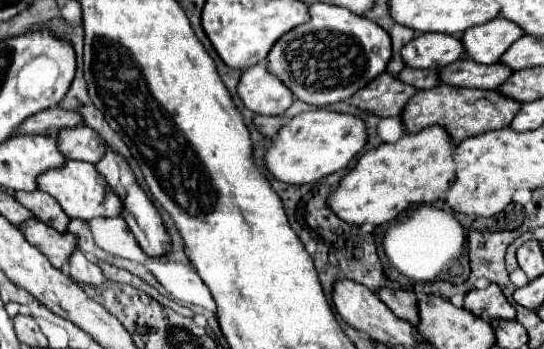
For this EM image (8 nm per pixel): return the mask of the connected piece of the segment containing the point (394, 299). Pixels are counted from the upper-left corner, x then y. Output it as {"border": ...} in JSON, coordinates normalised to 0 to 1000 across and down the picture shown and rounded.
{"border":[[[702,822],[695,834],[695,851],[699,862],[706,862],[713,874],[713,885],[735,908],[735,914],[746,914],[754,920],[757,931],[765,931],[768,920],[768,891],[765,891],[765,845],[754,840],[754,834],[739,834],[739,828],[713,828],[713,822]]]}

